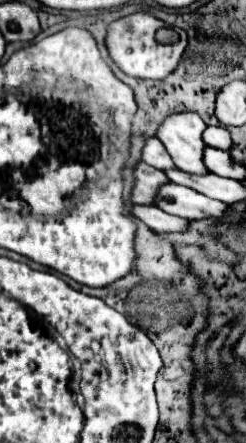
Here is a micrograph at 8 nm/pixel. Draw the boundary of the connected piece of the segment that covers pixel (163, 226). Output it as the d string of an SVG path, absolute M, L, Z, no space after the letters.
M135 205L131 211L135 217L139 217L145 225L149 225L153 231L157 233L183 233L189 229L189 219L183 217L173 217L161 209L157 209L155 205L151 207L141 207Z

